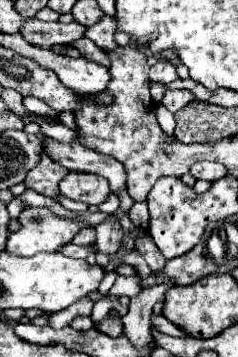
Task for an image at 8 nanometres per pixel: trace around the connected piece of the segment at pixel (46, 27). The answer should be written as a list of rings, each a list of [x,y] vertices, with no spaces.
[[[30,18],[22,26],[24,40],[38,48],[50,48],[54,44],[72,44],[74,40],[82,38],[82,34],[84,26],[78,26],[78,22],[62,24],[62,22],[42,22],[38,18]]]

